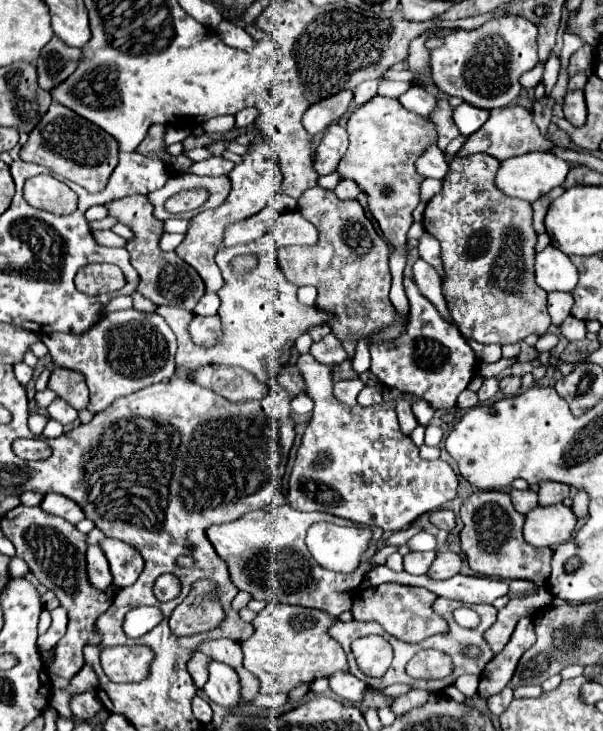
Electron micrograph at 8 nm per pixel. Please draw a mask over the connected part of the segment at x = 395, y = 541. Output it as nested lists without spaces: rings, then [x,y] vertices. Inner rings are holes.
[[[411,526],[408,529],[402,529],[401,531],[397,531],[391,534],[386,540],[385,544],[387,546],[394,545],[394,546],[400,546],[404,545],[408,542],[408,540],[413,537],[416,533],[418,533],[421,530],[418,526]]]

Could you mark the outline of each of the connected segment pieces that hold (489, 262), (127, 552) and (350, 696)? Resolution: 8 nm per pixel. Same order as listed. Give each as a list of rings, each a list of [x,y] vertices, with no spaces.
[[[476,153],[472,157],[454,157],[448,161],[448,173],[442,179],[442,191],[436,193],[424,211],[424,229],[440,241],[442,261],[446,269],[444,297],[448,301],[454,323],[466,339],[478,343],[520,343],[526,335],[544,335],[550,327],[546,311],[546,291],[534,281],[534,243],[532,207],[528,201],[504,197],[494,185],[494,175],[500,161],[490,155]]]
[[[106,537],[104,541],[100,541],[100,547],[110,563],[110,571],[114,577],[112,585],[128,587],[140,577],[144,569],[144,561],[142,561],[142,555],[134,547],[112,537]]]
[[[336,671],[336,673],[332,673],[328,677],[328,681],[330,681],[330,689],[336,695],[340,695],[340,697],[352,701],[352,703],[360,701],[364,691],[366,691],[366,685],[360,679],[356,679],[352,673],[348,673],[348,671]]]

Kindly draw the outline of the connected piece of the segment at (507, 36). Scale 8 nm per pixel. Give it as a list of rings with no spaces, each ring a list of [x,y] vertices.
[[[518,15],[490,19],[478,29],[452,29],[440,47],[431,50],[430,68],[436,87],[446,95],[462,97],[478,109],[496,109],[512,103],[522,87],[518,79],[538,63],[536,25]]]

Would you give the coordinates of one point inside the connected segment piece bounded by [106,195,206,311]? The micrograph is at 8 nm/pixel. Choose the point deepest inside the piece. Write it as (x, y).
(165, 279)

